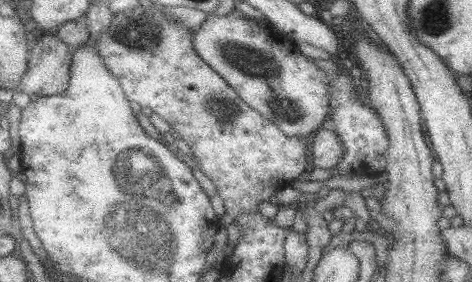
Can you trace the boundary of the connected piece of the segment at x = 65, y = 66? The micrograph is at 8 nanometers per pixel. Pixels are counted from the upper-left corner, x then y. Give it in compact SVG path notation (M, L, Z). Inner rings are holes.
M51 32L37 41L31 53L29 70L17 91L32 98L65 94L72 82L74 50Z

